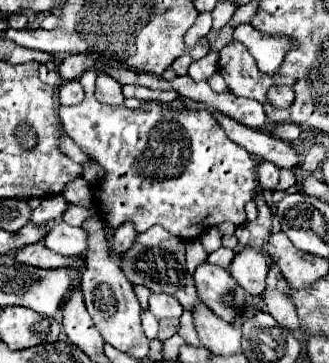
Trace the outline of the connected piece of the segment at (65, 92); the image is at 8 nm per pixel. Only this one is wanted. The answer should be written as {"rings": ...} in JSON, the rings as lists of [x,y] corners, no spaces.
{"rings":[[[64,81],[58,89],[58,97],[60,97],[60,103],[62,105],[76,105],[84,99],[84,91],[82,91],[82,85],[80,81]]]}

